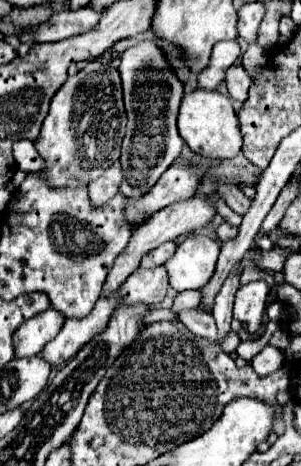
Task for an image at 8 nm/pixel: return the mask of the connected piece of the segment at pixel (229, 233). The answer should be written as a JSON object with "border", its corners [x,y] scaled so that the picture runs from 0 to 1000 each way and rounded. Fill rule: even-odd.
{"border":[[[741,476],[714,489],[721,502],[721,519],[761,517],[787,506],[787,485],[767,485],[761,476]]]}

